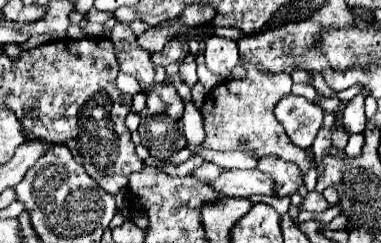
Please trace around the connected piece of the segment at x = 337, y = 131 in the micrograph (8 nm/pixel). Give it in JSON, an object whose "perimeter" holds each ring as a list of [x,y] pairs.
{"perimeter":[[[334,121],[334,125],[332,125],[332,145],[338,147],[338,149],[344,149],[346,143],[348,143],[348,135],[346,135],[346,133],[342,131],[342,127]]]}

